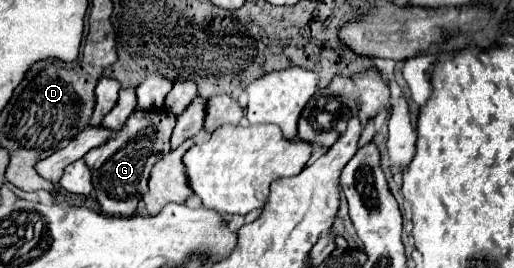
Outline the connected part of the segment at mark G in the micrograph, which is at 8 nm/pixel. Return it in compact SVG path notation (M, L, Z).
M132 113L124 129L114 133L104 145L84 155L92 171L92 185L96 199L108 215L134 215L140 197L146 193L146 183L152 167L158 163L160 153L170 151L170 135L176 119L168 113Z

